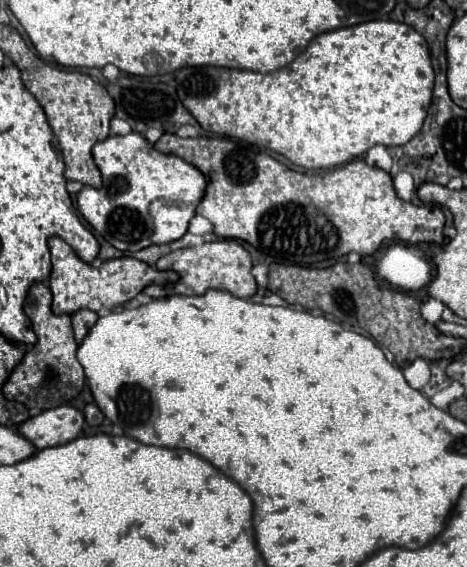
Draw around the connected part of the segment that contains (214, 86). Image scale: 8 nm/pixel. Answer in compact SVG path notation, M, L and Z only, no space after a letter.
M366 21L316 35L286 67L272 73L184 67L176 71L178 97L196 121L216 135L268 147L304 169L330 169L364 155L374 145L406 145L420 129L433 99L434 69L426 39L406 23Z

